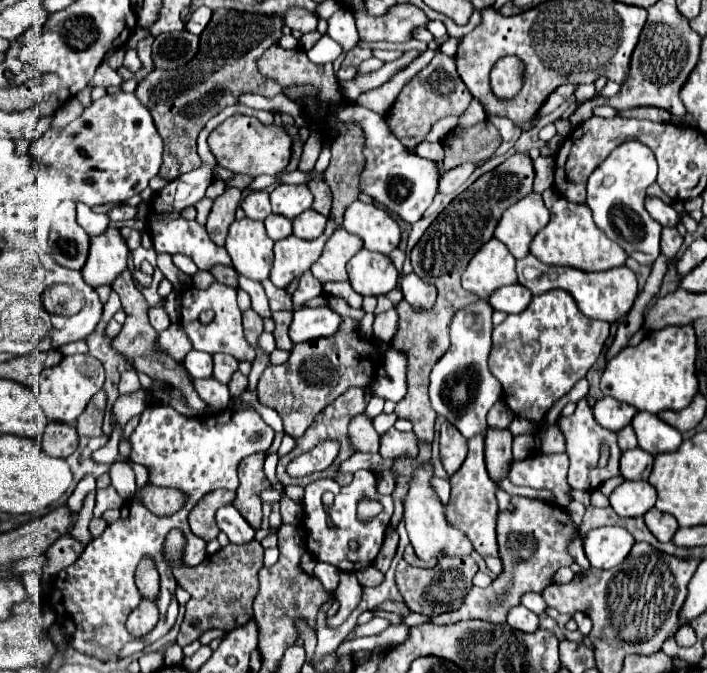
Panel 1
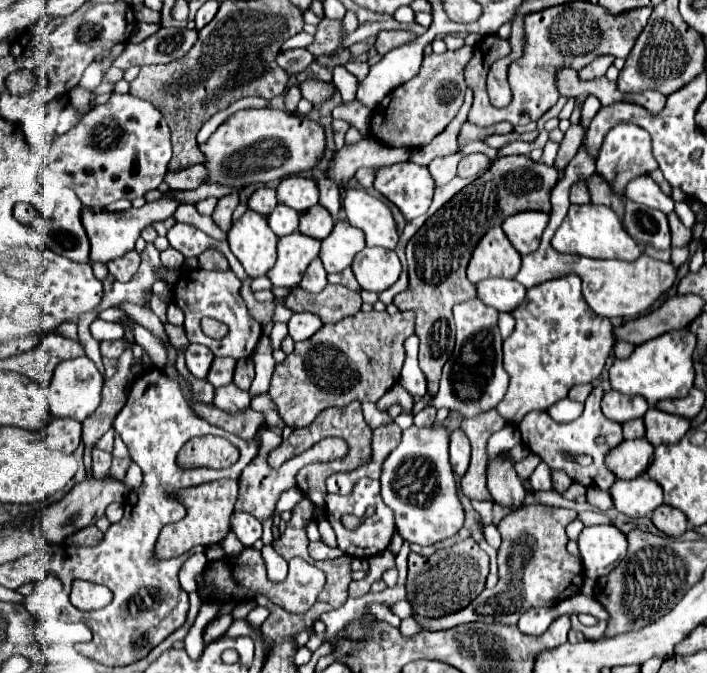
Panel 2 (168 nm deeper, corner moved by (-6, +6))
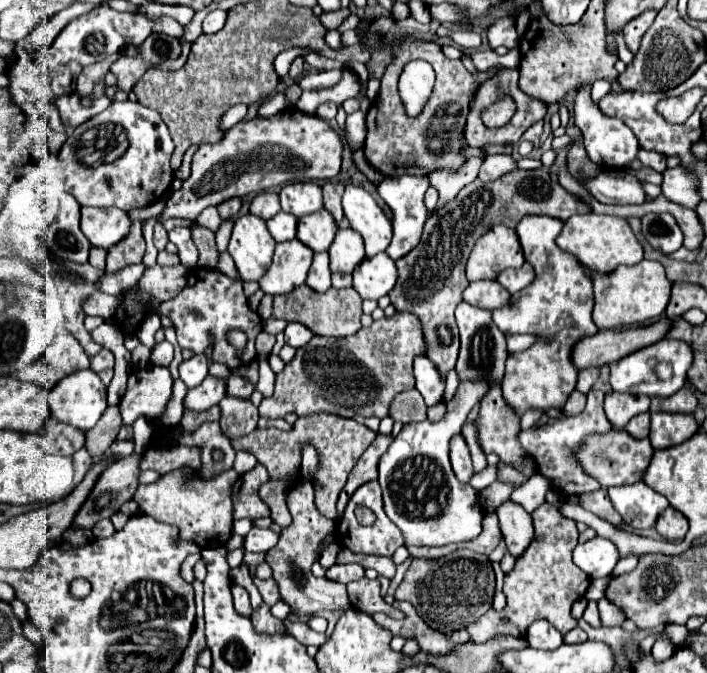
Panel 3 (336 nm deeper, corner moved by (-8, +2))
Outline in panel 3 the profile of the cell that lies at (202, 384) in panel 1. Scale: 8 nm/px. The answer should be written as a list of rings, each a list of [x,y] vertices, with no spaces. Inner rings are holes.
[[[226,396],[218,406],[222,410],[220,428],[226,436],[240,438],[250,434],[256,428],[256,422],[260,416],[258,416],[258,408],[250,400]]]

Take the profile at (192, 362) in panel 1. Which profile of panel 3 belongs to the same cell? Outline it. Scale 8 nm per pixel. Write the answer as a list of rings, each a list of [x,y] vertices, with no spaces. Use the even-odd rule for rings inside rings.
[[[196,354],[190,360],[180,364],[180,378],[186,386],[198,386],[208,374],[208,358],[206,354]]]

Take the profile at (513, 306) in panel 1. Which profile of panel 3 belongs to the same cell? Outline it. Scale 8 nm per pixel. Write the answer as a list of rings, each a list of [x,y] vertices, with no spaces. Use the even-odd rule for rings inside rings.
[[[496,280],[470,282],[470,286],[464,290],[464,302],[476,308],[486,308],[486,310],[502,308],[510,302],[510,298],[512,294]]]

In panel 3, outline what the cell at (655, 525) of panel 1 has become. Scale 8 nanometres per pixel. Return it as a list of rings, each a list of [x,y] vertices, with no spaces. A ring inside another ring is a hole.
[[[666,508],[666,510],[658,516],[654,528],[658,530],[658,534],[660,534],[662,538],[666,538],[666,540],[670,540],[670,542],[680,542],[680,540],[684,540],[686,532],[688,532],[688,522],[686,522],[686,516],[680,514],[678,510]]]

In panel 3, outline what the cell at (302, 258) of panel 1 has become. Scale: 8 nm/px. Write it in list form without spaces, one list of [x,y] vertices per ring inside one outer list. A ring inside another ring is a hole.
[[[300,240],[276,244],[274,262],[268,268],[268,272],[258,280],[260,288],[266,294],[278,296],[278,294],[288,294],[294,288],[302,286],[310,270],[312,256],[314,252]]]

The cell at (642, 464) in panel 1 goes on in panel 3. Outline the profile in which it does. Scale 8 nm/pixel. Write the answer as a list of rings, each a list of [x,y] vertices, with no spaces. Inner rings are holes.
[[[612,430],[606,436],[590,436],[584,442],[584,448],[578,452],[578,458],[584,466],[584,470],[596,478],[604,488],[610,486],[624,486],[624,484],[634,484],[640,482],[650,460],[652,460],[654,448],[650,440],[636,440],[624,430]]]

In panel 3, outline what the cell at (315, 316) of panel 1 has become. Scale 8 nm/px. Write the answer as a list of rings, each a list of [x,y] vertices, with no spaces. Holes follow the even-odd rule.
[[[288,322],[284,336],[286,336],[286,344],[290,344],[292,348],[302,348],[310,342],[310,338],[314,334],[306,326],[302,326],[300,322]]]

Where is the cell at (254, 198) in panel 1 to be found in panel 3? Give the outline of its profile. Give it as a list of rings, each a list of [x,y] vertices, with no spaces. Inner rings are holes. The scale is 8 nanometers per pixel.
[[[268,190],[268,192],[260,192],[252,204],[250,204],[250,212],[262,220],[268,220],[272,218],[274,214],[280,212],[280,198],[276,192]]]

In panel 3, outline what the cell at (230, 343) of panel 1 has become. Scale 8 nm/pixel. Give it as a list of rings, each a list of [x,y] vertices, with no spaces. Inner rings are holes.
[[[192,270],[188,274],[188,284],[186,288],[172,298],[170,302],[162,302],[158,314],[168,316],[174,326],[176,326],[176,334],[178,334],[178,344],[182,348],[190,348],[194,354],[198,352],[206,352],[210,346],[210,334],[214,336],[214,346],[212,346],[212,362],[220,362],[224,366],[228,366],[230,370],[236,370],[244,364],[250,364],[256,358],[256,350],[254,350],[254,340],[258,336],[258,332],[262,332],[262,320],[260,316],[248,306],[248,298],[244,296],[242,290],[242,280],[236,278],[228,278],[226,274],[222,274],[220,270]],[[230,330],[242,330],[248,336],[248,344],[238,350],[236,346],[232,346],[228,342],[228,332]]]

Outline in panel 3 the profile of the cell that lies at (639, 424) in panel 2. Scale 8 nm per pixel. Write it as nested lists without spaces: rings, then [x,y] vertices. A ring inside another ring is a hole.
[[[644,412],[644,414],[638,414],[632,418],[630,424],[626,424],[626,432],[632,436],[632,438],[648,438],[648,428],[650,428],[650,414]]]

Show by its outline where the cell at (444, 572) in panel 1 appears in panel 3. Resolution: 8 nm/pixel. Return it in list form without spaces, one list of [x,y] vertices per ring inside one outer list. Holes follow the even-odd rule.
[[[462,548],[438,560],[414,558],[396,590],[396,598],[408,600],[430,628],[438,632],[452,632],[466,628],[492,606],[494,586],[490,560],[484,554]]]

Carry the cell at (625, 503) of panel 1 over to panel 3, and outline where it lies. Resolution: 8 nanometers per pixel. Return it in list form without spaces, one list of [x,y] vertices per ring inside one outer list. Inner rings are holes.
[[[646,482],[608,488],[608,496],[622,520],[636,530],[654,526],[662,510],[668,508],[668,500],[646,486]]]

